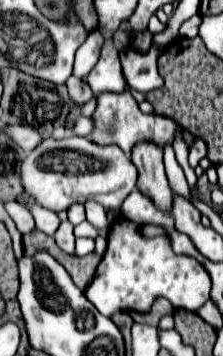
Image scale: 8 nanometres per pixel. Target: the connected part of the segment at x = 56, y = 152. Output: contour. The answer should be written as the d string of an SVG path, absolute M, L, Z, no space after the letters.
M67 136L63 140L45 138L23 160L23 188L45 208L53 212L69 210L71 204L87 200L99 202L107 212L121 210L125 198L137 188L137 168L131 158L115 144L101 146L83 136Z

